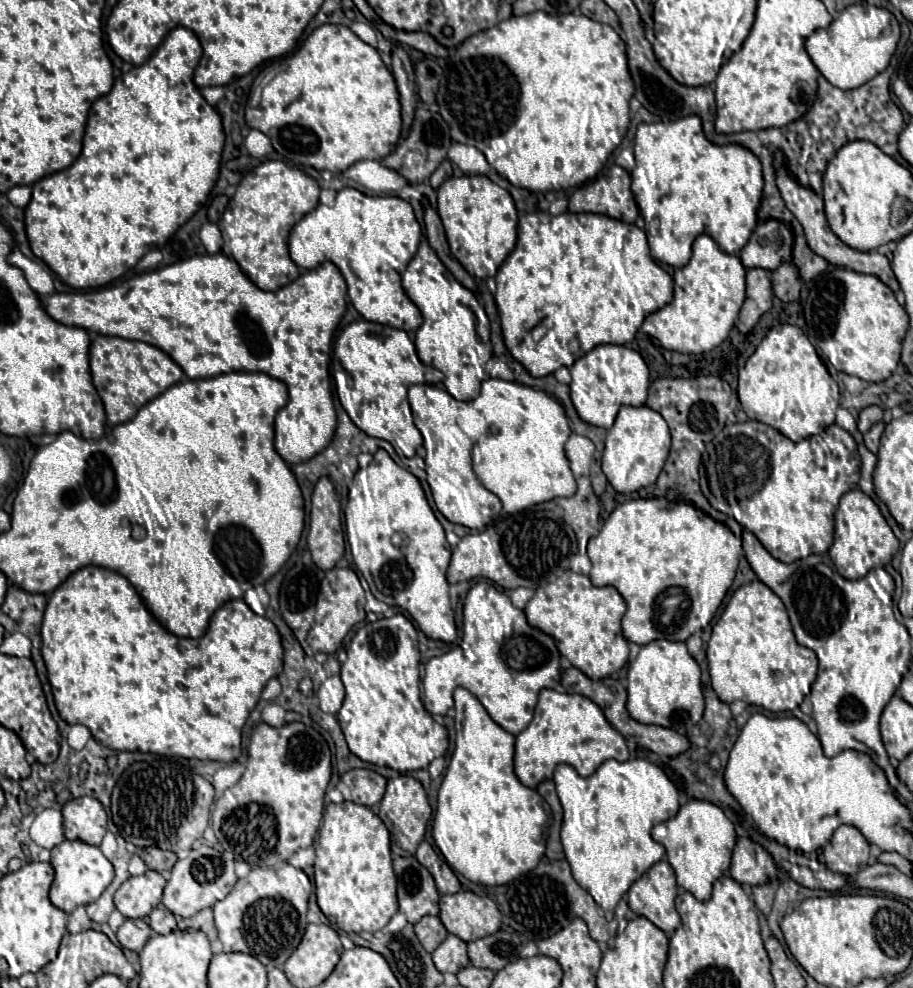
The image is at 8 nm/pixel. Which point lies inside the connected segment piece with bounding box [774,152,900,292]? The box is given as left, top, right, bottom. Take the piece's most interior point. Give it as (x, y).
(808, 209)

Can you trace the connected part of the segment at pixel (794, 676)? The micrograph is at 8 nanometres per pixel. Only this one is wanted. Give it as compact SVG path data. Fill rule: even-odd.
M760 580L744 584L732 594L720 620L712 628L712 640L708 640L706 658L708 658L712 688L722 702L730 704L734 700L742 700L746 704L762 706L774 714L798 708L804 698L810 694L818 672L817 656L812 650L796 642L782 600Z

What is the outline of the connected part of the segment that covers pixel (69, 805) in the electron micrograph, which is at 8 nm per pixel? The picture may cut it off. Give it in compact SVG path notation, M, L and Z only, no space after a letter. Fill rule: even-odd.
M92 796L70 800L62 808L64 834L68 840L82 840L98 846L106 834L106 810Z

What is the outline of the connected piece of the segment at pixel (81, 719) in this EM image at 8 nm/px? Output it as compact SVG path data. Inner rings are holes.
M86 566L76 570L68 580L64 580L52 594L44 612L44 622L42 622L42 658L46 662L46 670L48 670L48 680L52 684L52 694L54 694L54 702L56 708L60 712L60 716L68 722L68 724L84 724L86 728L90 728L94 740L98 740L100 744L118 751L140 751L152 752L165 757L177 757L178 762L182 762L186 768L190 768L193 772L204 772L209 769L211 760L211 777L207 777L212 783L212 776L216 770L220 770L223 762L234 762L240 756L240 728L244 726L244 720L250 716L250 712L254 710L260 692L264 688L264 684L278 676L282 672L282 644L280 644L280 634L276 630L276 626L254 614L246 602L240 600L230 600L224 606L220 606L212 618L210 618L210 626L206 630L204 636L192 640L192 638L178 638L174 634L170 634L166 628L162 628L158 624L158 620L148 612L148 608L144 606L142 598L138 596L138 592L134 590L134 586L120 574L100 568L100 566Z

